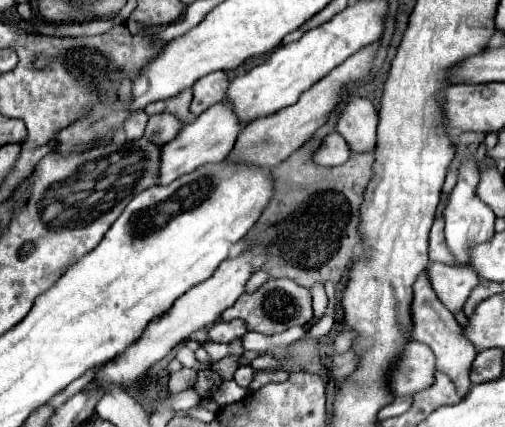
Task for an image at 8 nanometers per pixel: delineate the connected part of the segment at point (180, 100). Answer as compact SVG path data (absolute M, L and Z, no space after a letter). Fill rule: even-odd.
M188 88L188 90L180 92L174 98L149 104L145 108L145 112L148 115L151 115L151 113L170 112L170 114L178 116L178 120L182 124L188 124L188 122L194 120L194 114L190 112L190 100L192 100L192 90Z

